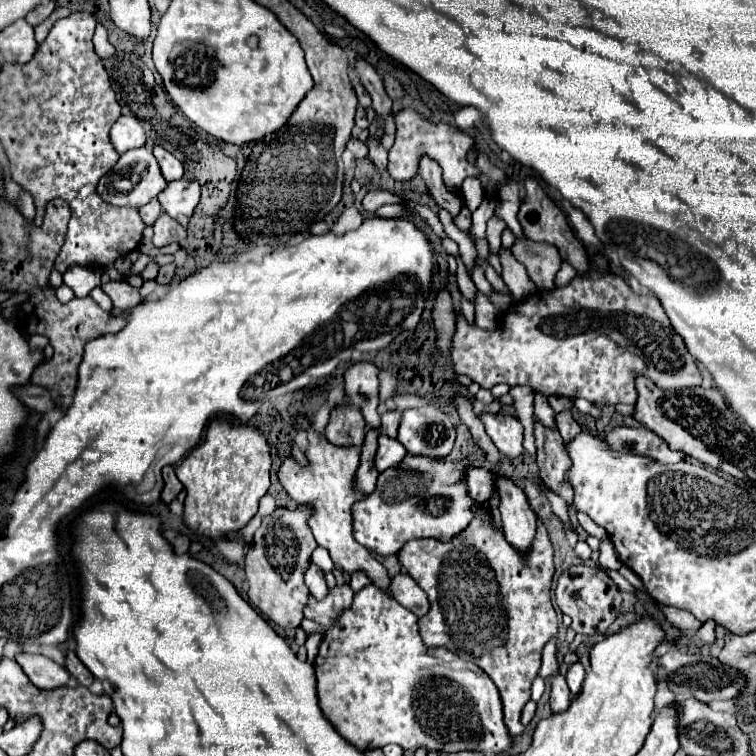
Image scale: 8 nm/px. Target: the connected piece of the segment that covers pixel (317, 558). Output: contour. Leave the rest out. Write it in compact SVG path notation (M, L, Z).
M317 547L317 549L315 549L311 561L313 561L317 567L321 567L321 569L333 569L333 567L335 567L333 561L331 561L331 557L329 557L329 551L323 549L323 547Z

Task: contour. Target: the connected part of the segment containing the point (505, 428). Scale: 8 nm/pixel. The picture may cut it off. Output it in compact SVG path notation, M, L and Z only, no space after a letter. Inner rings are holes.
M505 413L497 415L479 415L485 423L485 431L491 441L497 445L501 455L509 459L517 459L523 455L523 425Z

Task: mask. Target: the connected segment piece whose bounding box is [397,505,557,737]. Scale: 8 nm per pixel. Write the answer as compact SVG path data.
M475 505L473 511L475 511L473 521L455 539L449 541L439 541L431 537L411 539L403 545L397 557L401 567L427 593L431 603L429 613L419 619L419 631L425 645L445 647L459 655L461 659L481 667L499 689L505 725L509 733L517 737L525 731L519 719L525 703L531 699L531 683L541 667L541 651L545 643L557 633L557 613L551 603L551 585L555 575L553 545L541 517L537 517L535 543L531 545L531 551L527 551L527 555L519 555L515 547L505 543L505 535L497 527L487 505Z

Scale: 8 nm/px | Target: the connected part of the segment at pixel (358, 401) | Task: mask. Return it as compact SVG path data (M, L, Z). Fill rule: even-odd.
M367 361L355 363L345 371L343 379L345 379L345 393L349 395L351 403L361 409L367 425L377 429L381 423L377 413L377 405L379 405L377 367ZM363 395L367 395L367 399L361 399Z

